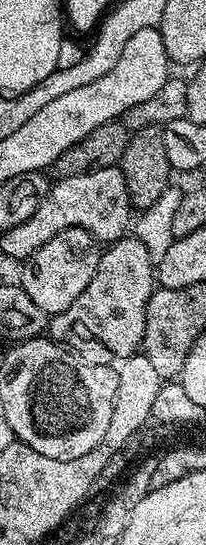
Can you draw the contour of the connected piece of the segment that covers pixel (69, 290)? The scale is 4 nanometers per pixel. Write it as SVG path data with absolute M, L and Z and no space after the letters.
M82 228L59 230L51 242L43 242L39 250L35 250L20 265L19 283L23 291L44 310L50 317L59 315L83 290L87 290L87 282L95 278L95 270L101 261L102 245Z

